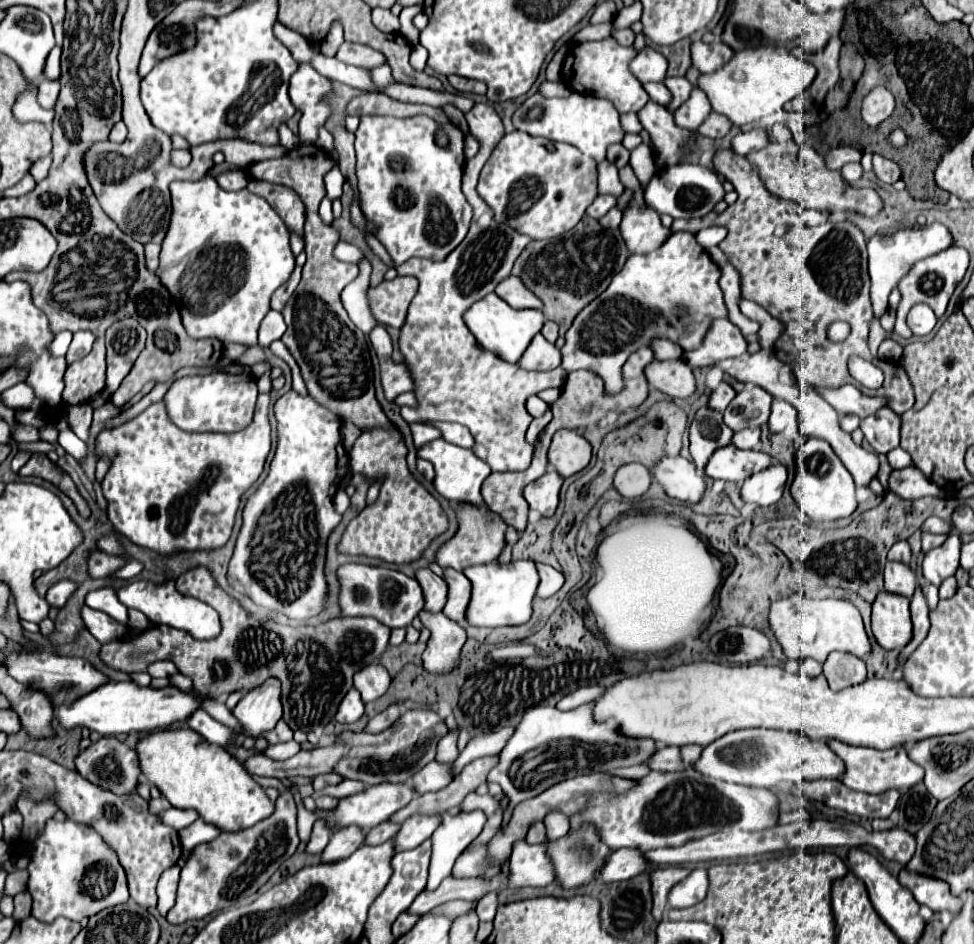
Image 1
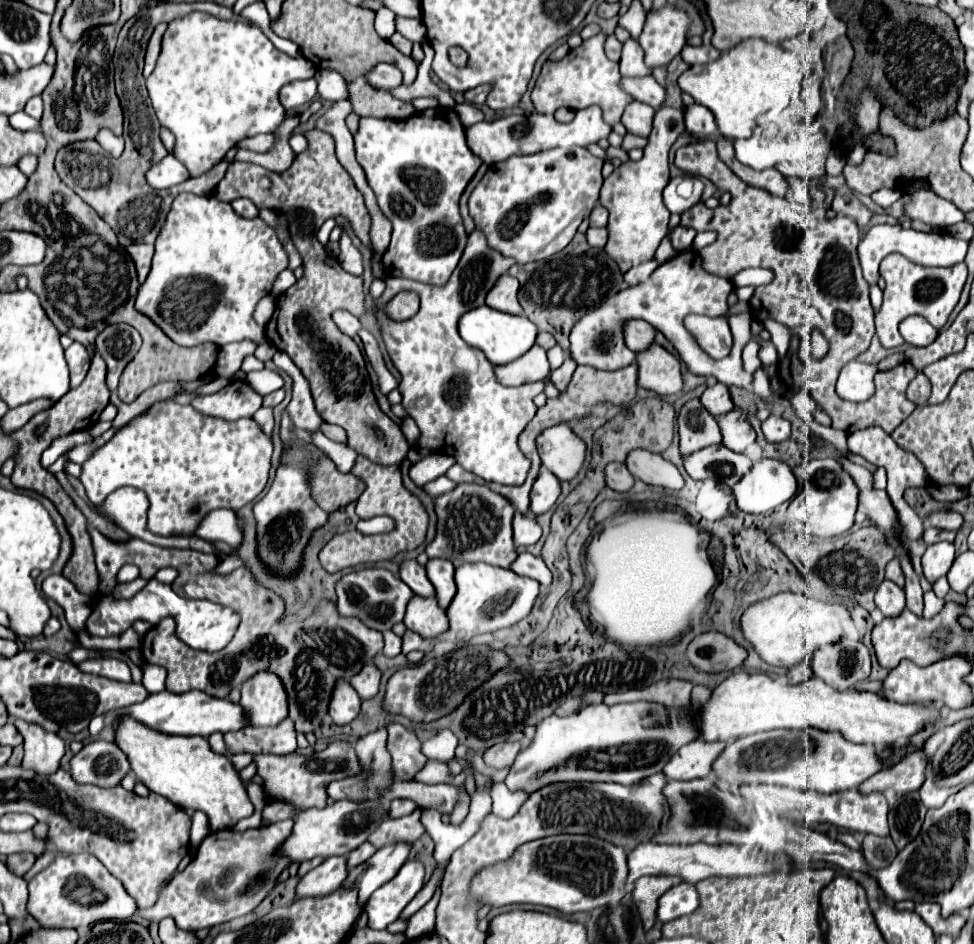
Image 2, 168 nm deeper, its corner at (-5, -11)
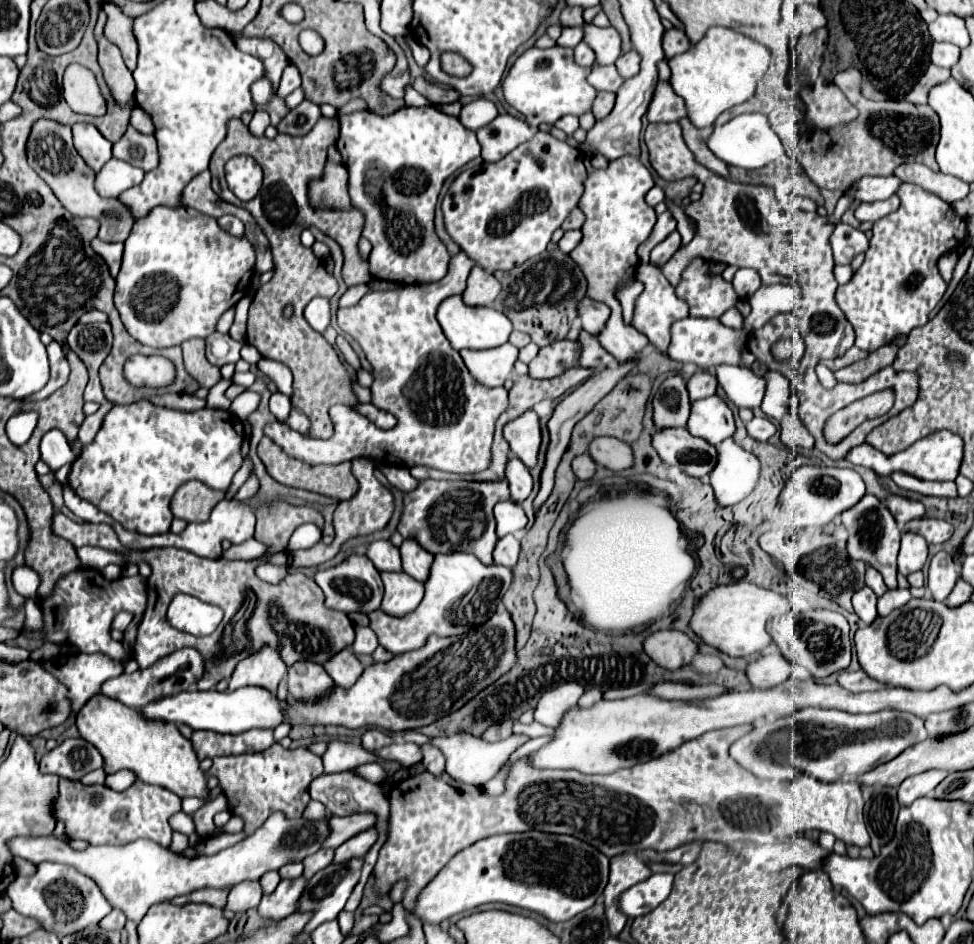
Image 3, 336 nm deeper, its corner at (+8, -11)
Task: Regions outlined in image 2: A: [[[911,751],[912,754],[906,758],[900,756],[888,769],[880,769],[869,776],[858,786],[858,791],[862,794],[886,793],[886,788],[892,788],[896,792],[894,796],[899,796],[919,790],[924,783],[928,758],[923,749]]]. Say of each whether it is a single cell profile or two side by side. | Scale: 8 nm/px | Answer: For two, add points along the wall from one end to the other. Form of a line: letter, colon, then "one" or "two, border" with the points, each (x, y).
A: one

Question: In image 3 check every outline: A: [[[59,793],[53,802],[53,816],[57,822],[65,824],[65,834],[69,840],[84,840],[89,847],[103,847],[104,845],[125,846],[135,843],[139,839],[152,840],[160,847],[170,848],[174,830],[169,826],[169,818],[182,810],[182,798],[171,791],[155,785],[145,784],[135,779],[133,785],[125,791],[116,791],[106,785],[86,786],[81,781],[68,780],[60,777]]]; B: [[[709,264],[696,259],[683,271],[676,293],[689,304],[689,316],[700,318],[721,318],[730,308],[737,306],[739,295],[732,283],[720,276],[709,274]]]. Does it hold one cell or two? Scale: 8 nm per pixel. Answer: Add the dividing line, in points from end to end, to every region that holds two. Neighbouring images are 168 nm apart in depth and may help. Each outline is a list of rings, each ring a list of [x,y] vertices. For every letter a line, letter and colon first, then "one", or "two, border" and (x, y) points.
A: one
B: one

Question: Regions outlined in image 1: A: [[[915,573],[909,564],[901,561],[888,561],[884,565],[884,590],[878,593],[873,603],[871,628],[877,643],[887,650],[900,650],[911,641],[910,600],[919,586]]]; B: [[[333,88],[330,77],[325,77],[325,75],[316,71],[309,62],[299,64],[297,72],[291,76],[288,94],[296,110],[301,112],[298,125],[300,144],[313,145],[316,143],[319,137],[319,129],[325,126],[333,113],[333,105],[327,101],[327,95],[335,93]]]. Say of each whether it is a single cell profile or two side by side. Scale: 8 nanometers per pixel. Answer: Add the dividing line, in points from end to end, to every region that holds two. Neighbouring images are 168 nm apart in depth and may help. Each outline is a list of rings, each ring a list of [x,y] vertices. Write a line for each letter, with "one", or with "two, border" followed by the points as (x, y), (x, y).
A: two, border (884, 590), (886, 589), (889, 592), (905, 596), (909, 600)
B: one

